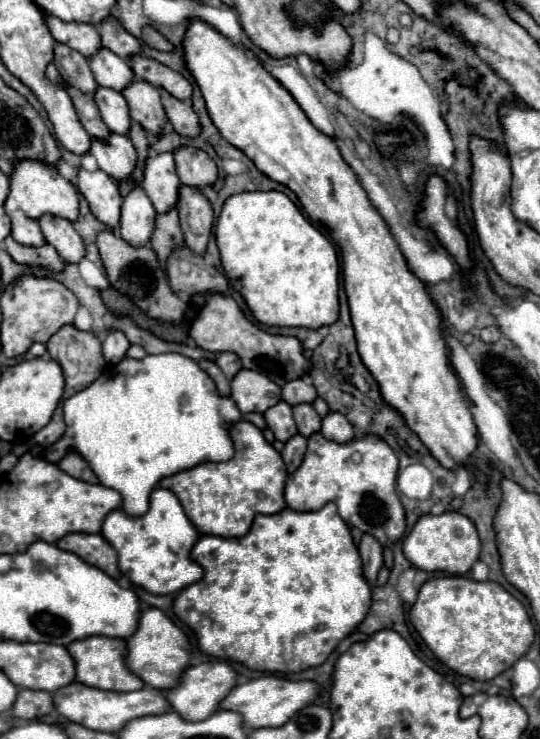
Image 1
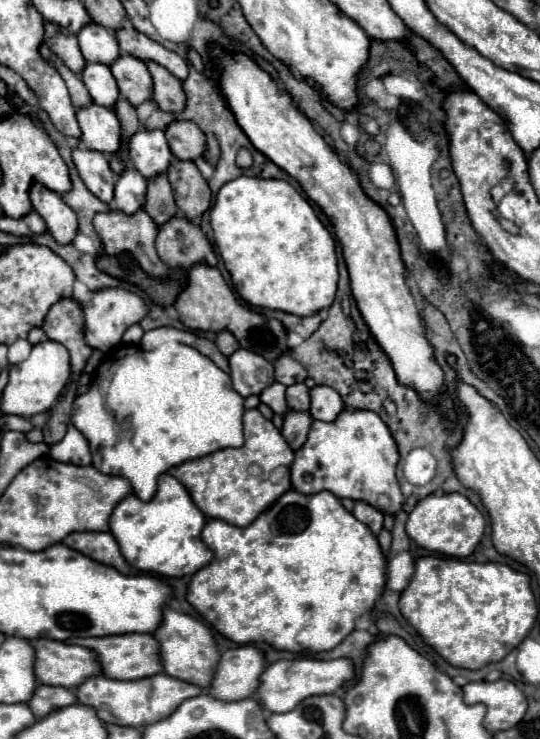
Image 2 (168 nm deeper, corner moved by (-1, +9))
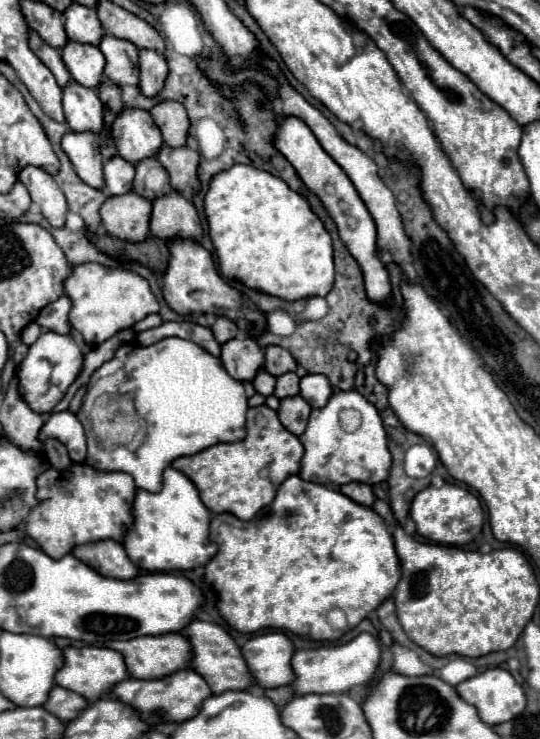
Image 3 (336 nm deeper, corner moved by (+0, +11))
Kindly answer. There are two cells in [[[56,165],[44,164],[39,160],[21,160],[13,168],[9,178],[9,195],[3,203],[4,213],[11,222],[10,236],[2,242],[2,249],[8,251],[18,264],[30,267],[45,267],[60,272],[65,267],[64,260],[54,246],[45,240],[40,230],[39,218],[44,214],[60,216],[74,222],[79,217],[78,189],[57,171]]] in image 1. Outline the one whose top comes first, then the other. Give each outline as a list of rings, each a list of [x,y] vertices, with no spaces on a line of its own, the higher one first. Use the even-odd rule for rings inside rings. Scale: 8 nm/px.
[[[21,160],[13,168],[9,178],[9,195],[3,203],[4,213],[11,222],[10,236],[25,246],[43,246],[45,237],[40,230],[39,218],[44,214],[60,216],[74,222],[79,217],[78,189],[57,171],[56,165],[44,164],[39,160]]]
[[[6,236],[3,240],[2,249],[8,251],[11,258],[18,264],[25,264],[30,267],[45,267],[51,271],[60,272],[65,267],[64,260],[54,246],[45,241],[43,246],[25,246],[19,244],[12,236]]]

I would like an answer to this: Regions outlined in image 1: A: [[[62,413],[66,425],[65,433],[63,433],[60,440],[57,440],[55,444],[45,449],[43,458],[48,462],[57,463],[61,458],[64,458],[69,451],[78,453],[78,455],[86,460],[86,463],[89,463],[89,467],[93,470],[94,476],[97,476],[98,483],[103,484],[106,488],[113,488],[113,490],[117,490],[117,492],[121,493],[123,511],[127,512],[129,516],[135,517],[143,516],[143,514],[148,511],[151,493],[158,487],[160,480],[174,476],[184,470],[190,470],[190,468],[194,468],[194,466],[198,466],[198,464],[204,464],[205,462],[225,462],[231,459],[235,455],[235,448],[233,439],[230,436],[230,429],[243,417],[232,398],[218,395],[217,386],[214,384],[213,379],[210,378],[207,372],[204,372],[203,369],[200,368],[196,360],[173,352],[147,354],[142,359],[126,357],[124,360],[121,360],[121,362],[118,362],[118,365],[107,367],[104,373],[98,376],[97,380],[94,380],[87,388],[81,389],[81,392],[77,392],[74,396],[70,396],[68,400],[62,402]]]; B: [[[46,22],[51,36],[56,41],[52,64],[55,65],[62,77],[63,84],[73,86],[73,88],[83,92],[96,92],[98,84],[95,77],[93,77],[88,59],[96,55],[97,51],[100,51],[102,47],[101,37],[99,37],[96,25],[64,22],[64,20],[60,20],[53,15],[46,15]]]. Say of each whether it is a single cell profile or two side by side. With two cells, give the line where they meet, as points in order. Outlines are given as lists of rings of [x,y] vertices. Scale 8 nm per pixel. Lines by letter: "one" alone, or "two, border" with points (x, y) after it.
A: one
B: two, border (56, 43), (64, 43), (76, 49), (87, 58)

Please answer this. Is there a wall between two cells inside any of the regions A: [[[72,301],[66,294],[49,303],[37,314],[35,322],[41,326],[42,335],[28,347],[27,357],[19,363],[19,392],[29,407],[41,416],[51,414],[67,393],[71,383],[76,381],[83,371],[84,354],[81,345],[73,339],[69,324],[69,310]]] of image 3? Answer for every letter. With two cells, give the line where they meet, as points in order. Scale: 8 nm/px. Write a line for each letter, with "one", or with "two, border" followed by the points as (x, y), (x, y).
A: two, border (43, 331), (48, 329), (59, 333), (70, 332)

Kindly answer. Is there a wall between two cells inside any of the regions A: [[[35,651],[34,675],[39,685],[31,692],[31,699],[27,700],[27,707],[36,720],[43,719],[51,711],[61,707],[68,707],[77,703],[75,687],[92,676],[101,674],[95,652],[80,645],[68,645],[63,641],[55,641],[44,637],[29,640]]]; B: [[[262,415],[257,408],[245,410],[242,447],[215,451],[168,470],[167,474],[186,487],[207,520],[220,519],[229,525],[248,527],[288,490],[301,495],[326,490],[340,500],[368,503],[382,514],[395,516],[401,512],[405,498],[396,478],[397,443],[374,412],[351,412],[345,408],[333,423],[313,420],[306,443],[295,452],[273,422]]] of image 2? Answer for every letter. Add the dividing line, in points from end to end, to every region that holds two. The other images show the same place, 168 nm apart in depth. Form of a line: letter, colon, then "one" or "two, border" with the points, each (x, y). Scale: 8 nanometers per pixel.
A: two, border (39, 684), (65, 686), (74, 690)
B: two, border (295, 452), (289, 466), (291, 489)

